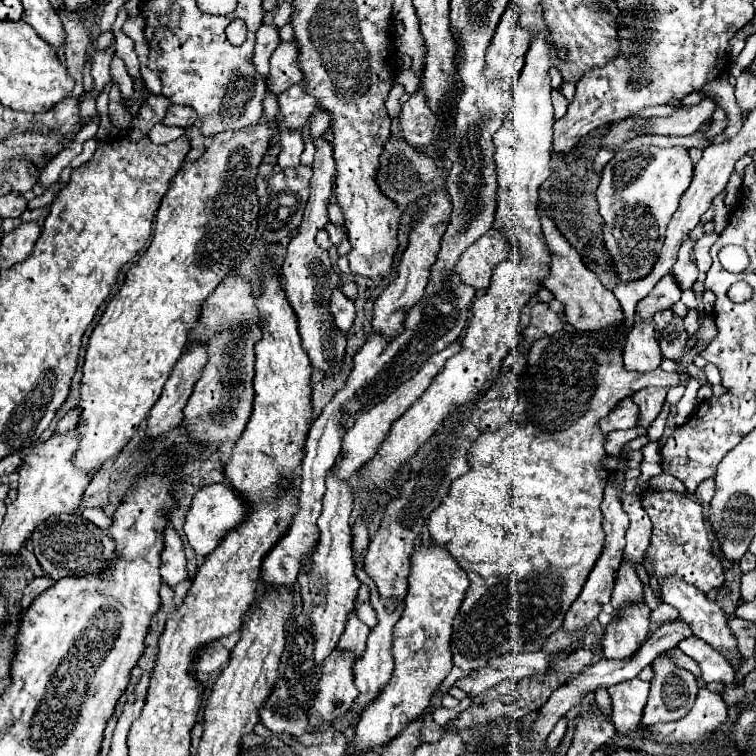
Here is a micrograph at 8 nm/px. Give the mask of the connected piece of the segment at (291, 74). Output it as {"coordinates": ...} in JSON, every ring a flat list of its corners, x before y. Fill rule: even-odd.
{"coordinates":[[295,40,281,42,271,56,271,72,269,72,269,90,281,94,289,86,303,80,299,70,299,46]]}

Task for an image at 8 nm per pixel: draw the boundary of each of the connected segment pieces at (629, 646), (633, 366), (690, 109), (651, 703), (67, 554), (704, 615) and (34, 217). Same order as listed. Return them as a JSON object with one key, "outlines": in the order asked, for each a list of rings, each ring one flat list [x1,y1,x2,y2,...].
{"outlines":[[[625,606,625,614,607,626,603,638,603,656,611,660,631,658,649,634,649,606]],[[635,324,629,332,623,348,623,364,627,370,649,372,659,368,663,356,657,342,657,330,653,324]],[[711,98,701,100,697,106,685,106,683,110,675,112,667,118,657,118,649,130,653,134,667,134,667,136,689,136,699,130,699,126,711,118,715,110,715,102]],[[669,652,659,654,651,666,653,666,655,676,651,680,651,692,649,692,645,712,643,712,643,722,675,722,683,718,693,708,693,702,699,692,695,676,689,670,679,668,675,660,669,656]],[[61,514,53,520,47,518,31,532,29,544,43,572,49,574,53,580,71,574,97,574,103,566,109,564,113,556,113,540,107,536,107,532,77,514]],[[663,578,663,580,659,582,659,586,661,586,661,592,663,592,663,602,665,602,665,604,671,604,671,606,675,606,675,608,679,610,681,620,689,624,689,628,691,628,691,632,693,632,695,636,703,638,703,640,705,640,707,644,711,644,713,648,727,652,729,658,733,658,733,656,739,658,739,652,737,652,737,648,735,648,733,634,731,634,731,630,727,628,727,622,725,622,727,618,725,618,723,610,721,610,715,602,707,600,705,594,701,594,697,588,693,588,693,586,685,584,685,582,681,582,681,578]],[[37,208,37,210,25,210,23,214,21,214,21,220,23,222,43,222,45,220,45,216,47,216,47,208]]]}

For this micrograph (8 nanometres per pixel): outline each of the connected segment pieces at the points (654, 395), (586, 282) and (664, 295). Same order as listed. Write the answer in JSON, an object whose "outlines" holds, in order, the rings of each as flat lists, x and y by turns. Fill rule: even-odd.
{"outlines":[[[643,388,633,394,637,406,641,406,639,426,649,426,659,416,665,396,667,396,667,388]],[[539,202,539,218,541,218,541,226,543,226,543,236,549,248,549,276,543,278,543,286,547,290,551,290,555,294,555,298,559,302,565,304,565,316,567,320,575,326,575,330,589,330,589,332,597,332,597,330,615,330,621,326,621,306,617,302,617,298,613,296,611,290,607,290,599,276,595,272,591,272,579,252,561,236,561,232,557,230,557,226,553,224,553,220,545,214,545,206,541,206]],[[673,274,663,276,661,282,657,282,657,286,651,290,651,294,637,304,639,318,645,320,645,322,649,322,655,312,671,308,681,298,681,292,683,290,679,288,679,284,677,284,677,280,675,280]]]}

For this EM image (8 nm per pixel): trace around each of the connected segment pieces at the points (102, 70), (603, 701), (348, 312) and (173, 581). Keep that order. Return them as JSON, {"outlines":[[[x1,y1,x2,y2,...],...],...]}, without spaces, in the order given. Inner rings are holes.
{"outlines":[[[113,46,107,48,105,52,103,50,97,50,97,54,93,56,93,62,91,62,91,76,93,76,93,88,89,92,83,92,79,102,87,100,87,98,93,98,97,100,97,96,101,94,101,90,111,82,111,74,109,74,109,62,111,62,111,56,115,54]],[[599,688,599,690,595,692,595,700,597,700,599,710,601,710,605,716,609,716,609,714,611,714,611,700,609,700,609,694,607,694,607,688]],[[341,282,337,284,337,288,333,290,333,294,329,298,329,312,333,316,335,326,341,332,347,332,351,328,353,318,355,318,355,306,353,306,353,300,349,300,341,294]],[[171,524,167,526,165,532,165,550,161,554,161,578,171,588,189,578,183,542]]]}

